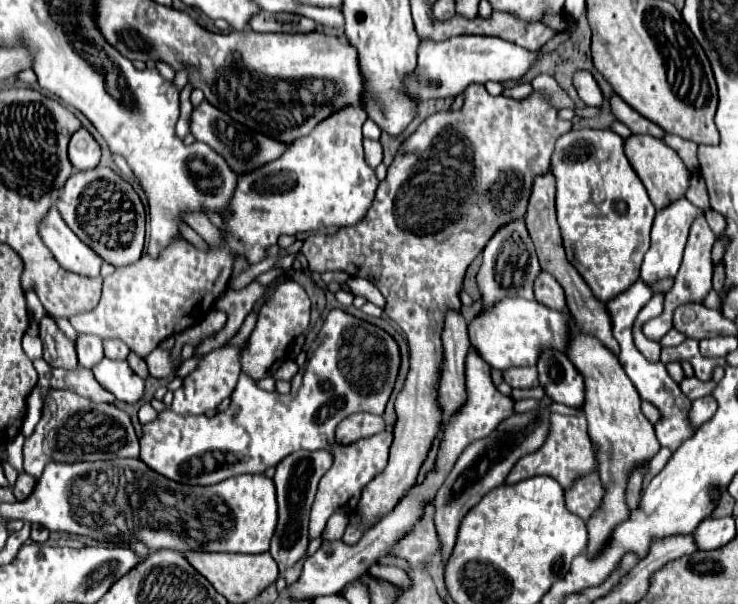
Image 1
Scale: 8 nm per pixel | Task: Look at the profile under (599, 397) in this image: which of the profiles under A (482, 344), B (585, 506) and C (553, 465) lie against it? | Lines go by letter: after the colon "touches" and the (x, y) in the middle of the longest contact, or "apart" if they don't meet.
A: touches (569, 334)
B: touches (604, 494)
C: touches (587, 426)

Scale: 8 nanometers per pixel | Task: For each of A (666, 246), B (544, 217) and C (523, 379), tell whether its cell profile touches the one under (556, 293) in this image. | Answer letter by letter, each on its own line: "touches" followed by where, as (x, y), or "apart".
A: apart
B: touches (560, 285)
C: apart

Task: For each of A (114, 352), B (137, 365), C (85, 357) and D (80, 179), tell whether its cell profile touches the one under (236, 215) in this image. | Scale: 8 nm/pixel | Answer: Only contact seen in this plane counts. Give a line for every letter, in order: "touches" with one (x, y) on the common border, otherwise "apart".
A: touches (121, 341)
B: touches (136, 354)
C: touches (91, 334)
D: touches (132, 262)

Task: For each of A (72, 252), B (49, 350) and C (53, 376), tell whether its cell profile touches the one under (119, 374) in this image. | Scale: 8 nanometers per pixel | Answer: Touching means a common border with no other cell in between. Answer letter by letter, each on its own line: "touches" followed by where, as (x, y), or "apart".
A: apart
B: apart
C: touches (102, 386)

